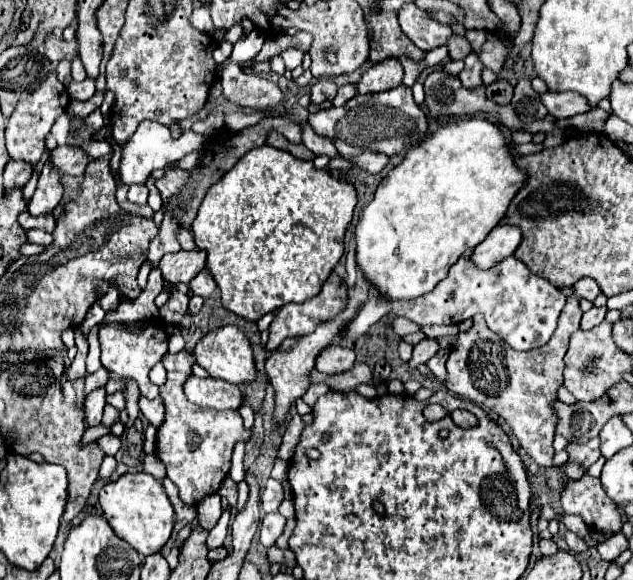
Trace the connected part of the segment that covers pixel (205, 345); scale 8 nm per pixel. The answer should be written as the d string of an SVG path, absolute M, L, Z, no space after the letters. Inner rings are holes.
M222 326L212 332L208 332L194 348L196 362L208 370L212 378L220 378L232 384L250 384L256 380L256 368L254 368L254 356L248 338L244 332L240 332L236 326Z

